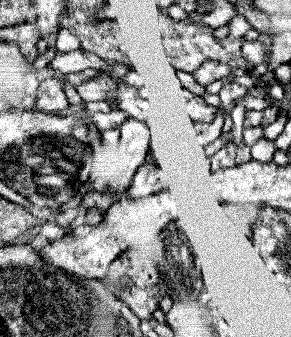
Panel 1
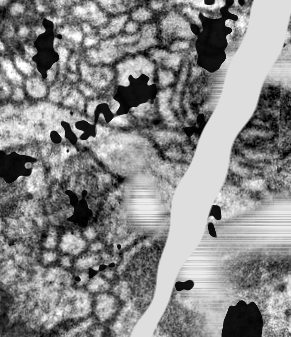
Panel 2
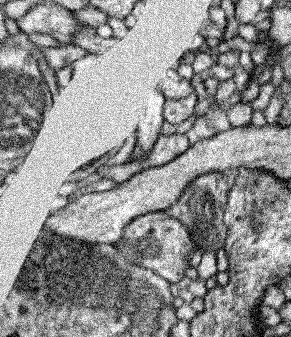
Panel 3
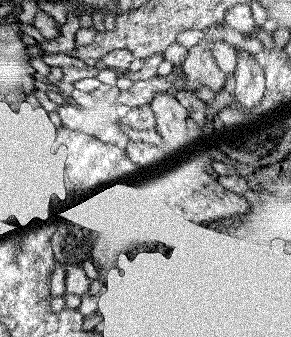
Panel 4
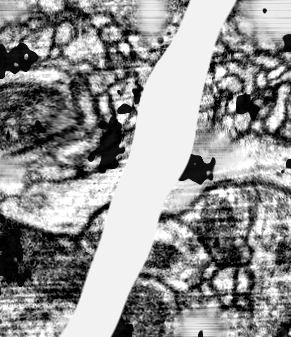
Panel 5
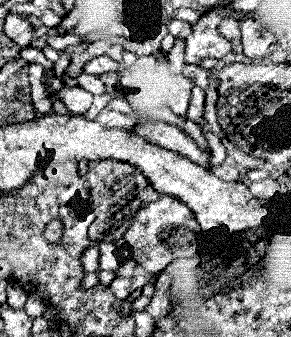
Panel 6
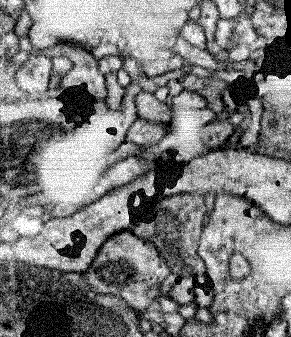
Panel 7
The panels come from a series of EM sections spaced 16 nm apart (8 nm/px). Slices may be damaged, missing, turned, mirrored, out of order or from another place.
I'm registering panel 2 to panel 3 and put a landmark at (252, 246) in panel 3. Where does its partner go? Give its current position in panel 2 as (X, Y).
(9, 229)

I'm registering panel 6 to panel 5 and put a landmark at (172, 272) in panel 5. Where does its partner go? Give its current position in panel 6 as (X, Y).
(161, 252)

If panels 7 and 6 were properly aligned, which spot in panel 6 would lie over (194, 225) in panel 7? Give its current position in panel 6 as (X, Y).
(97, 190)

